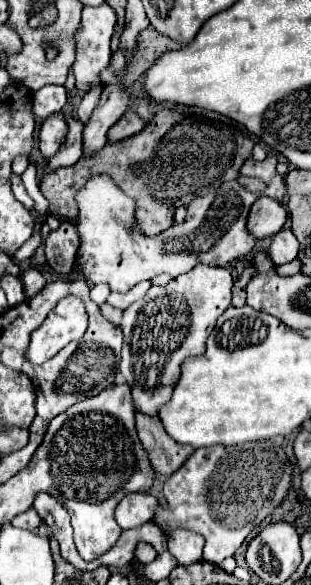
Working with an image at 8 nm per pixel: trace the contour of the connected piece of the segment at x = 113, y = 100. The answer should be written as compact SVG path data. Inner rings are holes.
M104 86L102 98L92 112L90 120L84 124L82 130L82 150L84 156L96 154L100 148L106 146L106 132L108 128L124 114L128 108L128 96L118 86Z

